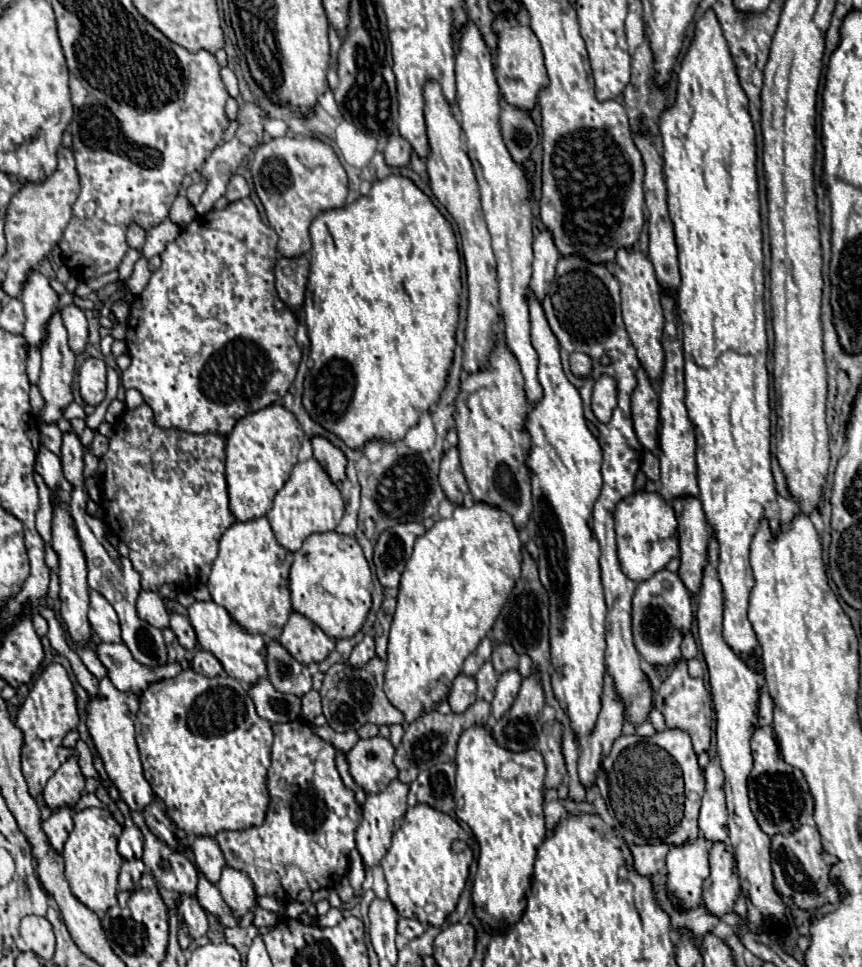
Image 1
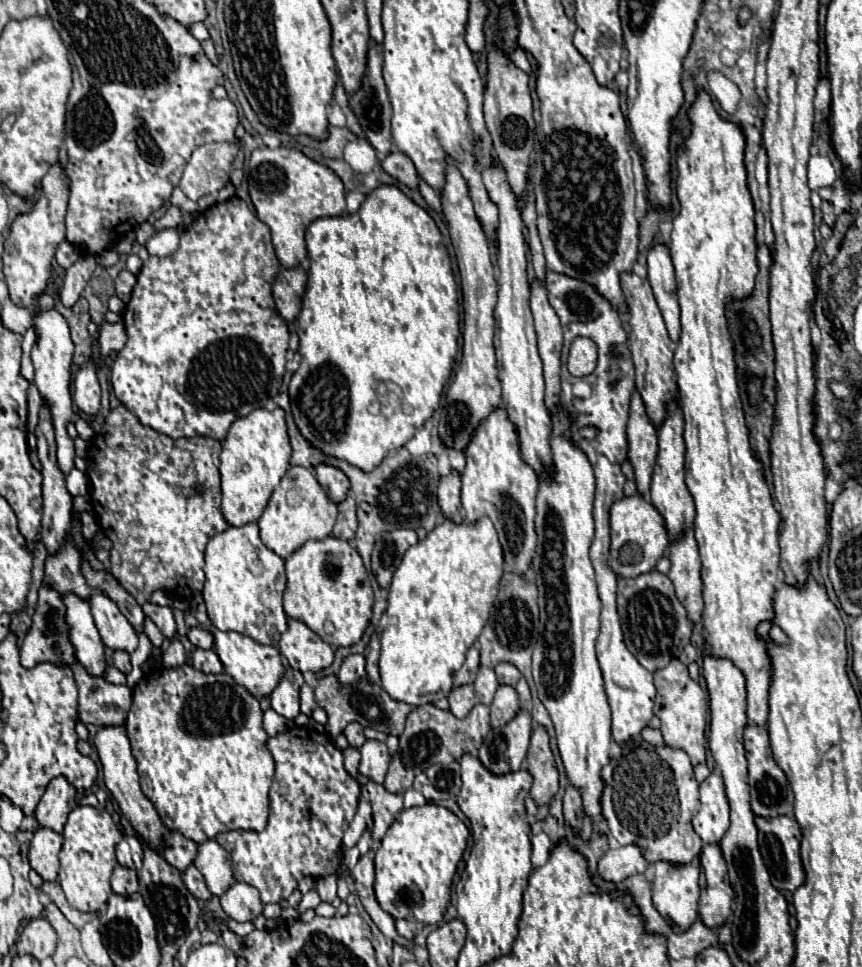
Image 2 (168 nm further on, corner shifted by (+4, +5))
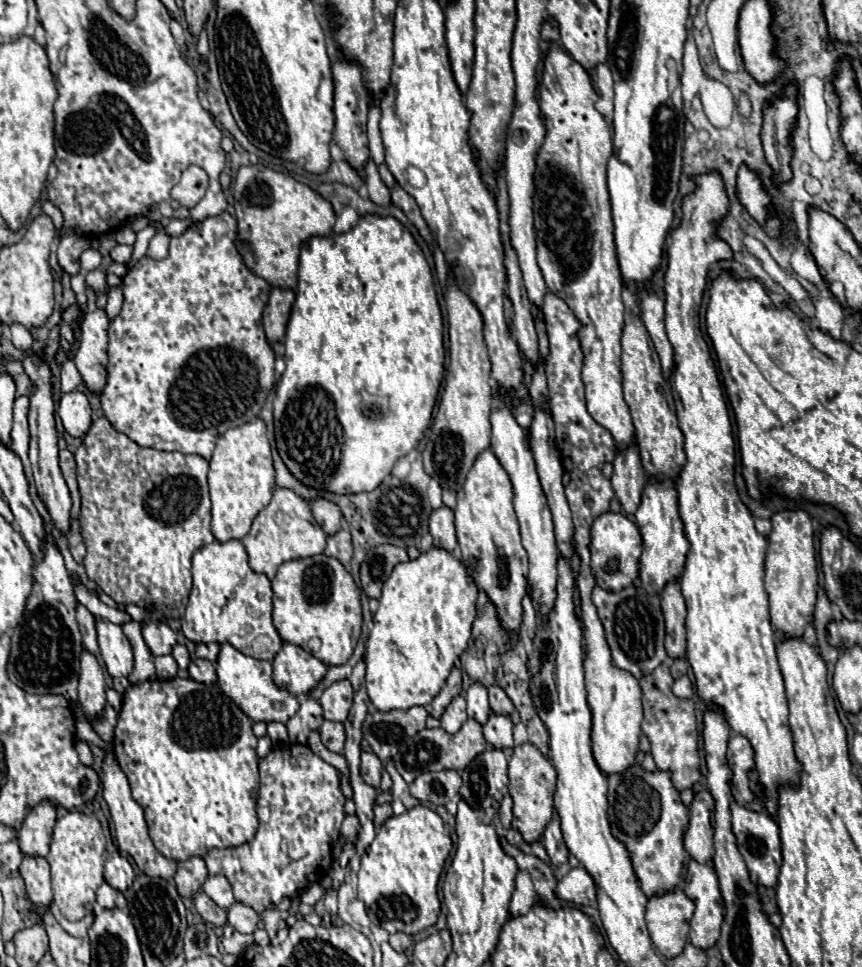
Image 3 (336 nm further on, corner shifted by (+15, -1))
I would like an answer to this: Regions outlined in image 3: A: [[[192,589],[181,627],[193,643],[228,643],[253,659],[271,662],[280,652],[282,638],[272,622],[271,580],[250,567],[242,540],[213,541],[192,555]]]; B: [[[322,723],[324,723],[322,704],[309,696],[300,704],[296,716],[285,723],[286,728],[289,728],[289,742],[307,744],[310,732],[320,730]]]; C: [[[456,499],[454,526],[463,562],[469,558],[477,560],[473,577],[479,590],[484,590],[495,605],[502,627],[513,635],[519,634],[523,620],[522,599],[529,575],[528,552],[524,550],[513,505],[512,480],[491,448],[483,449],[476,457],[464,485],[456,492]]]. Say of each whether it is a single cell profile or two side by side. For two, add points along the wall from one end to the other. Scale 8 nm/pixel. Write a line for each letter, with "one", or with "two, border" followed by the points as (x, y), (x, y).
A: one
B: one
C: one

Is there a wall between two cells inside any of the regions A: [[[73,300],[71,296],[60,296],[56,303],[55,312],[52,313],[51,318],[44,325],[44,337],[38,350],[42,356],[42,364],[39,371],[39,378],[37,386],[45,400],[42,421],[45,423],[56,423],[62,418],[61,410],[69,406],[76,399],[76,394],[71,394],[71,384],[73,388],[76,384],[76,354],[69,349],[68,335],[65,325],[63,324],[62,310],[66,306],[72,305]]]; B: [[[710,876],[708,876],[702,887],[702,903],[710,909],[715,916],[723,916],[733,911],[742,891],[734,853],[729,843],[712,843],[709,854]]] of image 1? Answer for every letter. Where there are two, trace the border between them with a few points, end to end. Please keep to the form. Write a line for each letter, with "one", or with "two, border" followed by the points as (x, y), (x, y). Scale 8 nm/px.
A: one
B: one

